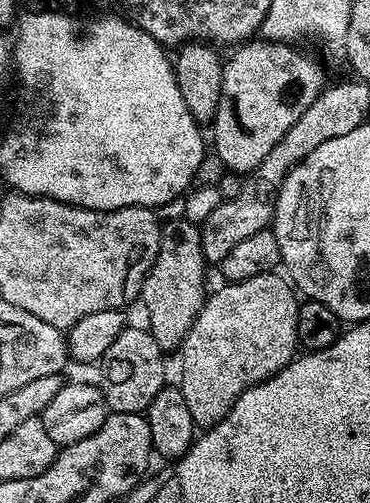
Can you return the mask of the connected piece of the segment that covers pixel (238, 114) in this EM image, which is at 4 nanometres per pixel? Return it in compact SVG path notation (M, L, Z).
M251 39L240 44L230 58L226 58L223 67L223 82L221 83L221 103L217 107L217 115L213 122L215 128L215 147L213 153L222 159L226 168L232 173L246 175L277 147L281 135L305 115L309 103L317 99L317 95L325 87L323 69L307 53L302 53L299 47L282 41L266 39Z

